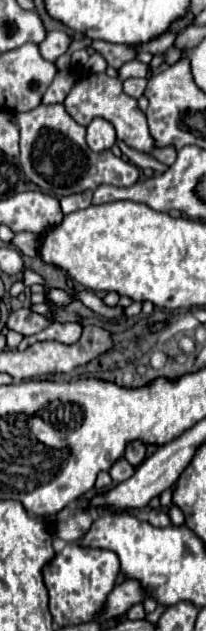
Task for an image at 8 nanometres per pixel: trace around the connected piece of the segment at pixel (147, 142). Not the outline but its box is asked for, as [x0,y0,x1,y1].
[63,72,177,166]

